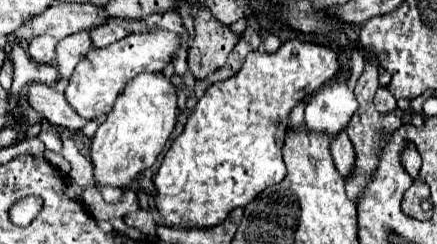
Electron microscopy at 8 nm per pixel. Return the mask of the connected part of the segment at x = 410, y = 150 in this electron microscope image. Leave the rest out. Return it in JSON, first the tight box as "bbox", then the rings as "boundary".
{"bbox":[402,145,420,179],"boundary":[[[412,145],[402,151],[402,163],[404,163],[404,169],[408,171],[408,175],[412,179],[416,179],[418,171],[420,171],[420,153]]]}

